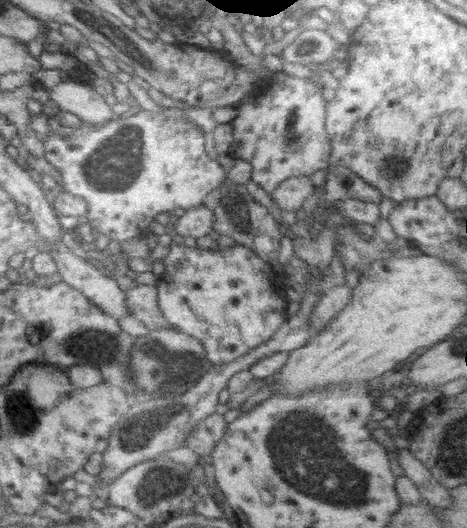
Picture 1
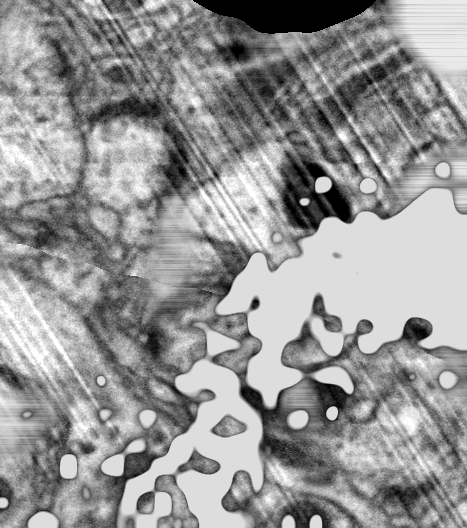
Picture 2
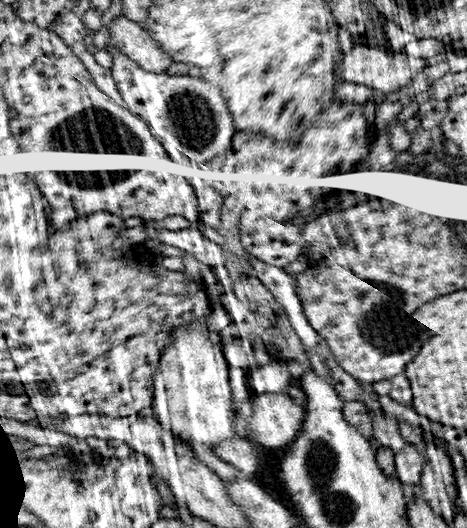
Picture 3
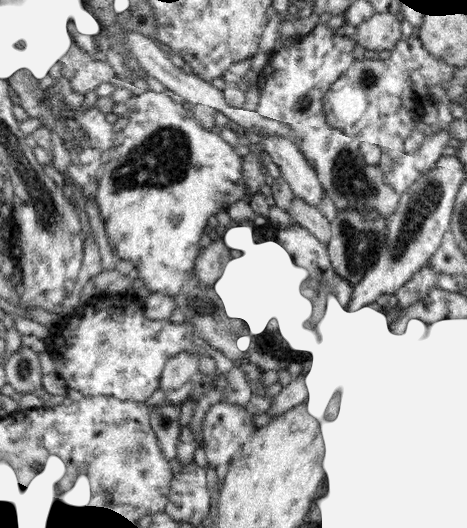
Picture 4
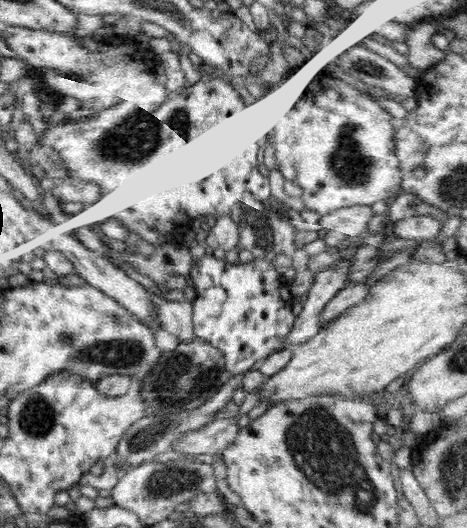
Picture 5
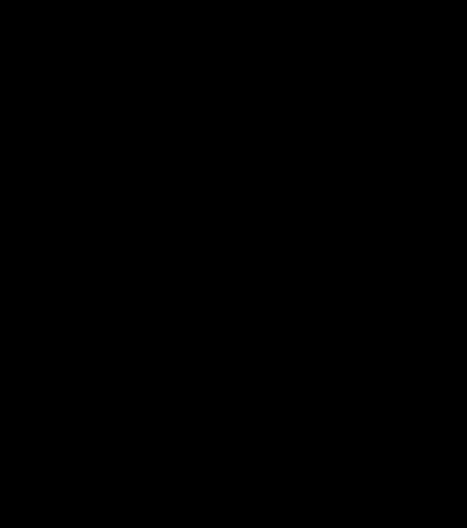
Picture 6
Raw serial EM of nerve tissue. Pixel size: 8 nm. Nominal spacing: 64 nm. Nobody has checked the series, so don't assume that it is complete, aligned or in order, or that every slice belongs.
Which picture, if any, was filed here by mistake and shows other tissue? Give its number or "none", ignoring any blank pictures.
3

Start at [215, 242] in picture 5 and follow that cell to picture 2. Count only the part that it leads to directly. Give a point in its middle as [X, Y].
[203, 256]

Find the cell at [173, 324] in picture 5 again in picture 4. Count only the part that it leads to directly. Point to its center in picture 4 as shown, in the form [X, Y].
[313, 218]

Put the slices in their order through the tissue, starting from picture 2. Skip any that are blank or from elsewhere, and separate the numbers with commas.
2, 4, 1, 5

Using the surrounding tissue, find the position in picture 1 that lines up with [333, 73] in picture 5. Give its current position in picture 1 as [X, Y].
[287, 65]

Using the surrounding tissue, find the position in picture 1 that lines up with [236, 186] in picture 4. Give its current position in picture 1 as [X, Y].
[130, 239]

